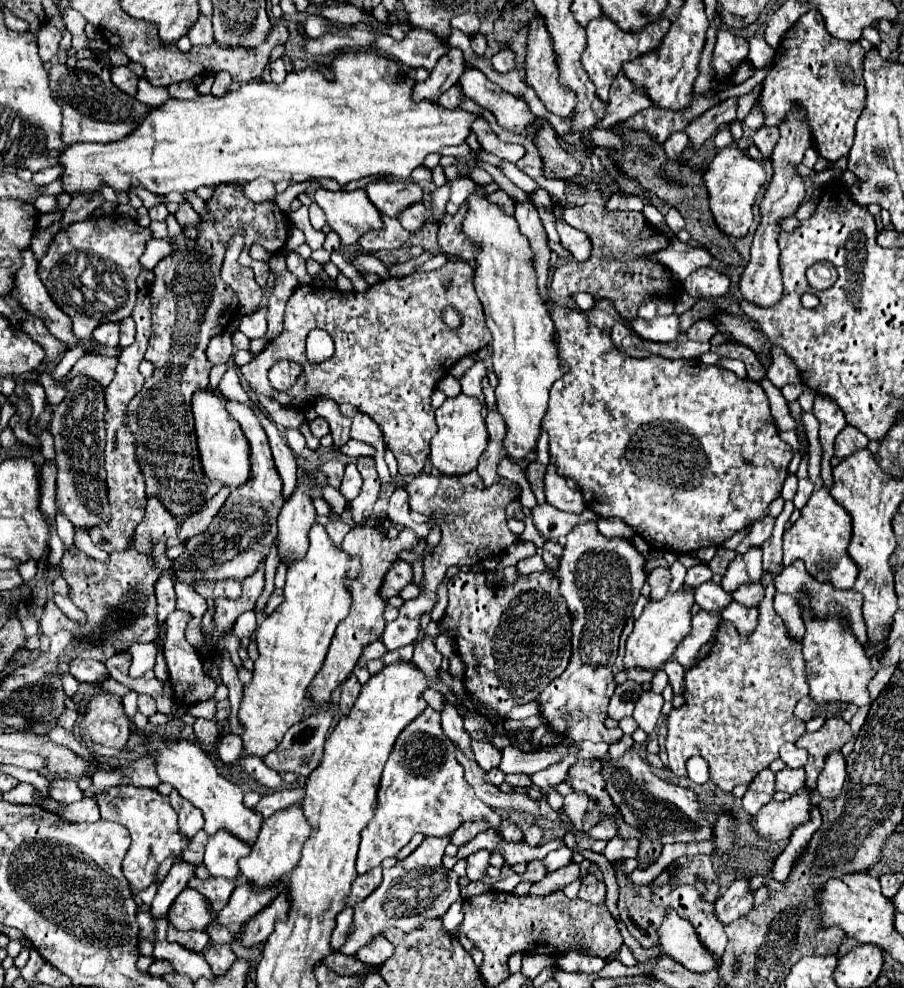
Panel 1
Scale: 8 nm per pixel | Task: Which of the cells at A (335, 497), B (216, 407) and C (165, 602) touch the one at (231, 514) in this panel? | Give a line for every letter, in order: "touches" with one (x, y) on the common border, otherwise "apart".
A: apart
B: touches (246, 440)
C: touches (171, 576)

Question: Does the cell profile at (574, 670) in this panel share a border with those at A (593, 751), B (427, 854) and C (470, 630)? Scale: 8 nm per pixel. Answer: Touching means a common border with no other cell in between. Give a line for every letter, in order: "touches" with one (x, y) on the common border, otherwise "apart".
A: touches (594, 741)
B: apart
C: touches (570, 630)

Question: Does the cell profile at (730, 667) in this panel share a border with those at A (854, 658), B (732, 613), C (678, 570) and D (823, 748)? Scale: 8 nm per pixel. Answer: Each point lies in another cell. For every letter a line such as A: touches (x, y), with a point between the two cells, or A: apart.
A: touches (803, 667)
B: touches (736, 627)
C: apart
D: touches (800, 736)

